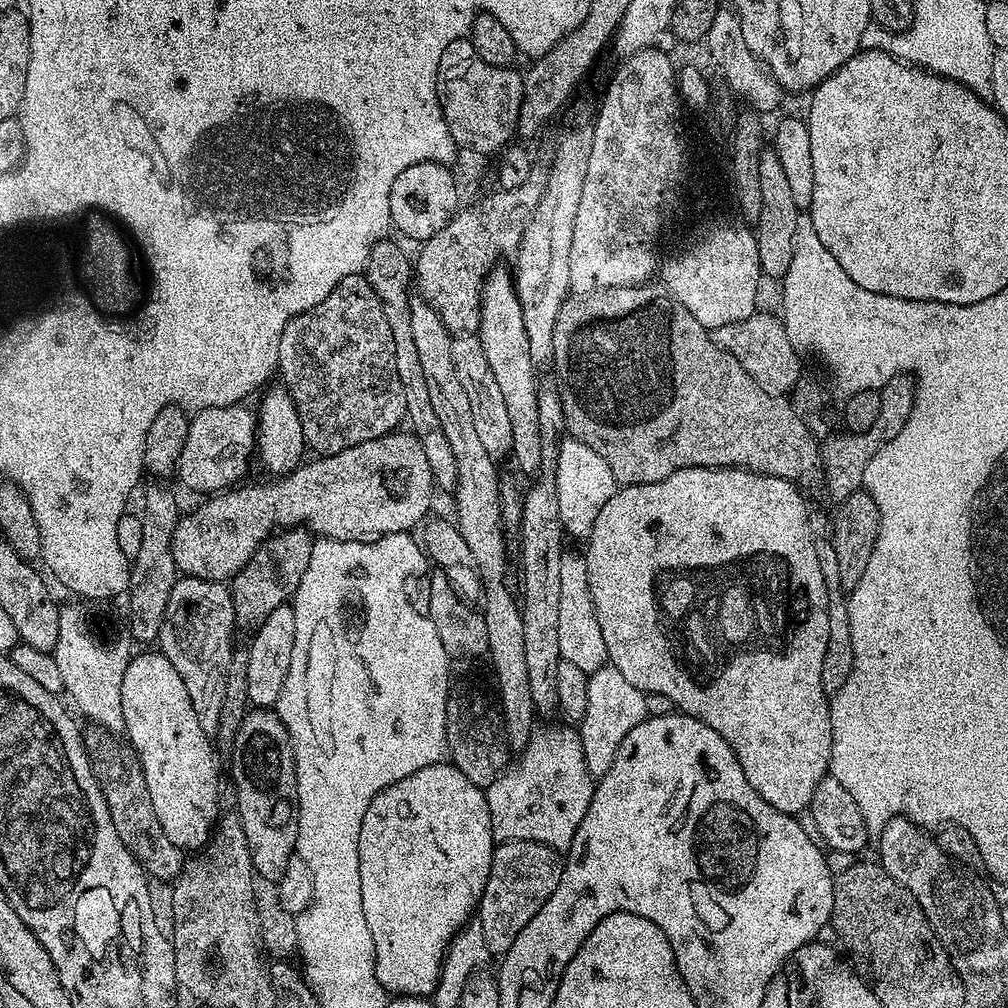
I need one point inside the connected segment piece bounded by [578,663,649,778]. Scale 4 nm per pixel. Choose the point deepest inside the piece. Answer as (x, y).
(613, 707)

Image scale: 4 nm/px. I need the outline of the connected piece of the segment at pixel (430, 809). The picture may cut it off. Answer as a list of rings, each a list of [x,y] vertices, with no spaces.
[[[437,762],[434,766],[417,768],[414,774],[402,778],[402,782],[394,782],[394,786],[386,786],[372,799],[370,806],[366,806],[366,818],[362,818],[362,830],[358,834],[358,878],[362,882],[362,914],[366,914],[366,926],[370,926],[370,938],[374,942],[376,977],[385,992],[393,997],[423,996],[428,998],[433,995],[437,980],[440,979],[449,941],[473,919],[477,911],[482,894],[486,890],[486,878],[490,878],[494,847],[490,810],[484,793],[485,789],[470,782],[470,779],[466,778],[451,762]]]

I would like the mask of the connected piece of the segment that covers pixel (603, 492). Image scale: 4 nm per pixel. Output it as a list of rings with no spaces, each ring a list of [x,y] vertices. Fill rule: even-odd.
[[[571,438],[561,439],[556,459],[556,497],[558,514],[569,537],[587,538],[594,526],[594,518],[598,518],[602,506],[610,502],[617,487],[614,474],[610,474],[610,466],[606,466],[606,462],[595,450]]]

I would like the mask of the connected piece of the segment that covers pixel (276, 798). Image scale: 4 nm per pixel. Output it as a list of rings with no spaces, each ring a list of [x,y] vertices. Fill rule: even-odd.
[[[252,710],[244,717],[242,726],[230,749],[232,755],[232,784],[236,787],[235,811],[242,818],[242,830],[246,834],[246,846],[250,850],[252,871],[264,882],[278,882],[286,874],[286,862],[297,855],[298,805],[296,802],[296,759],[292,756],[292,744],[288,741],[286,726],[272,710]]]

